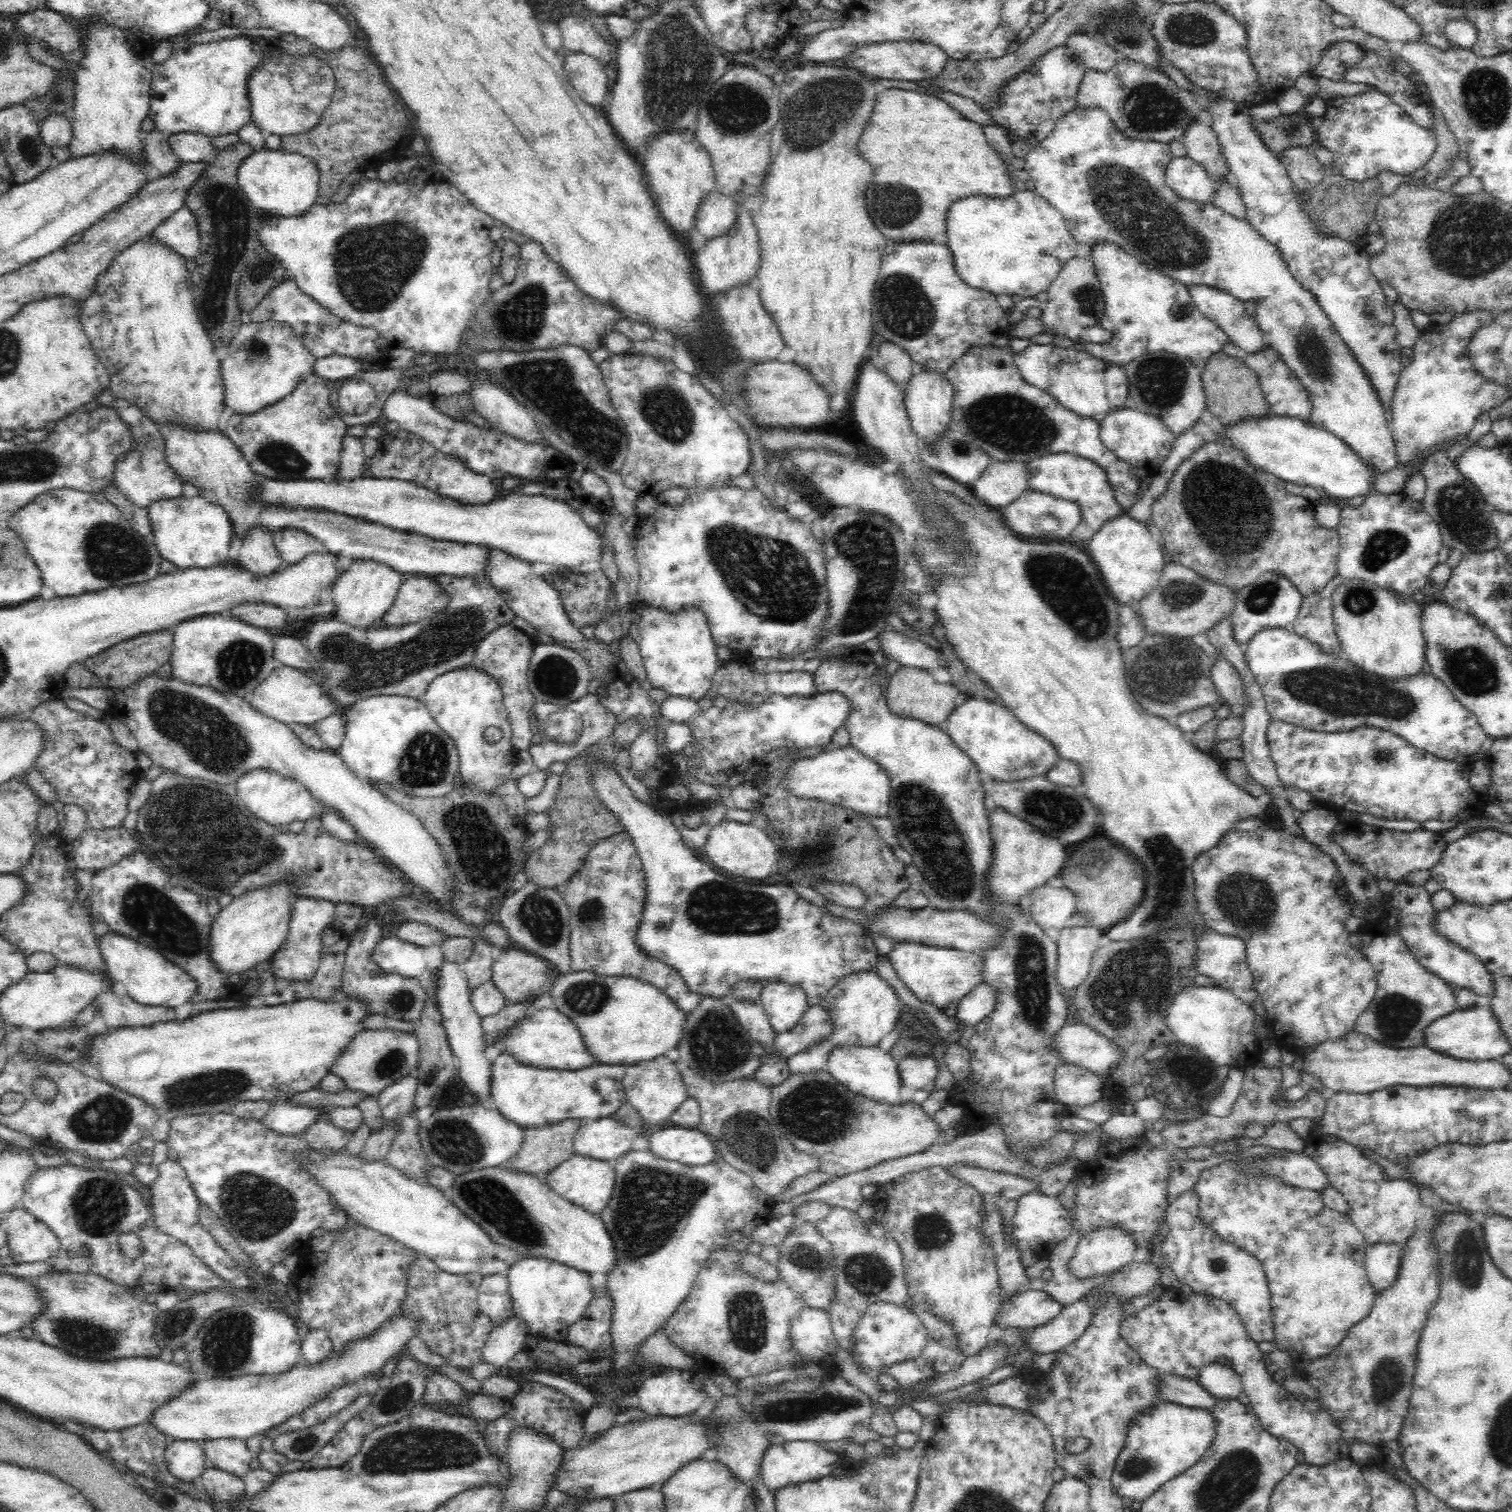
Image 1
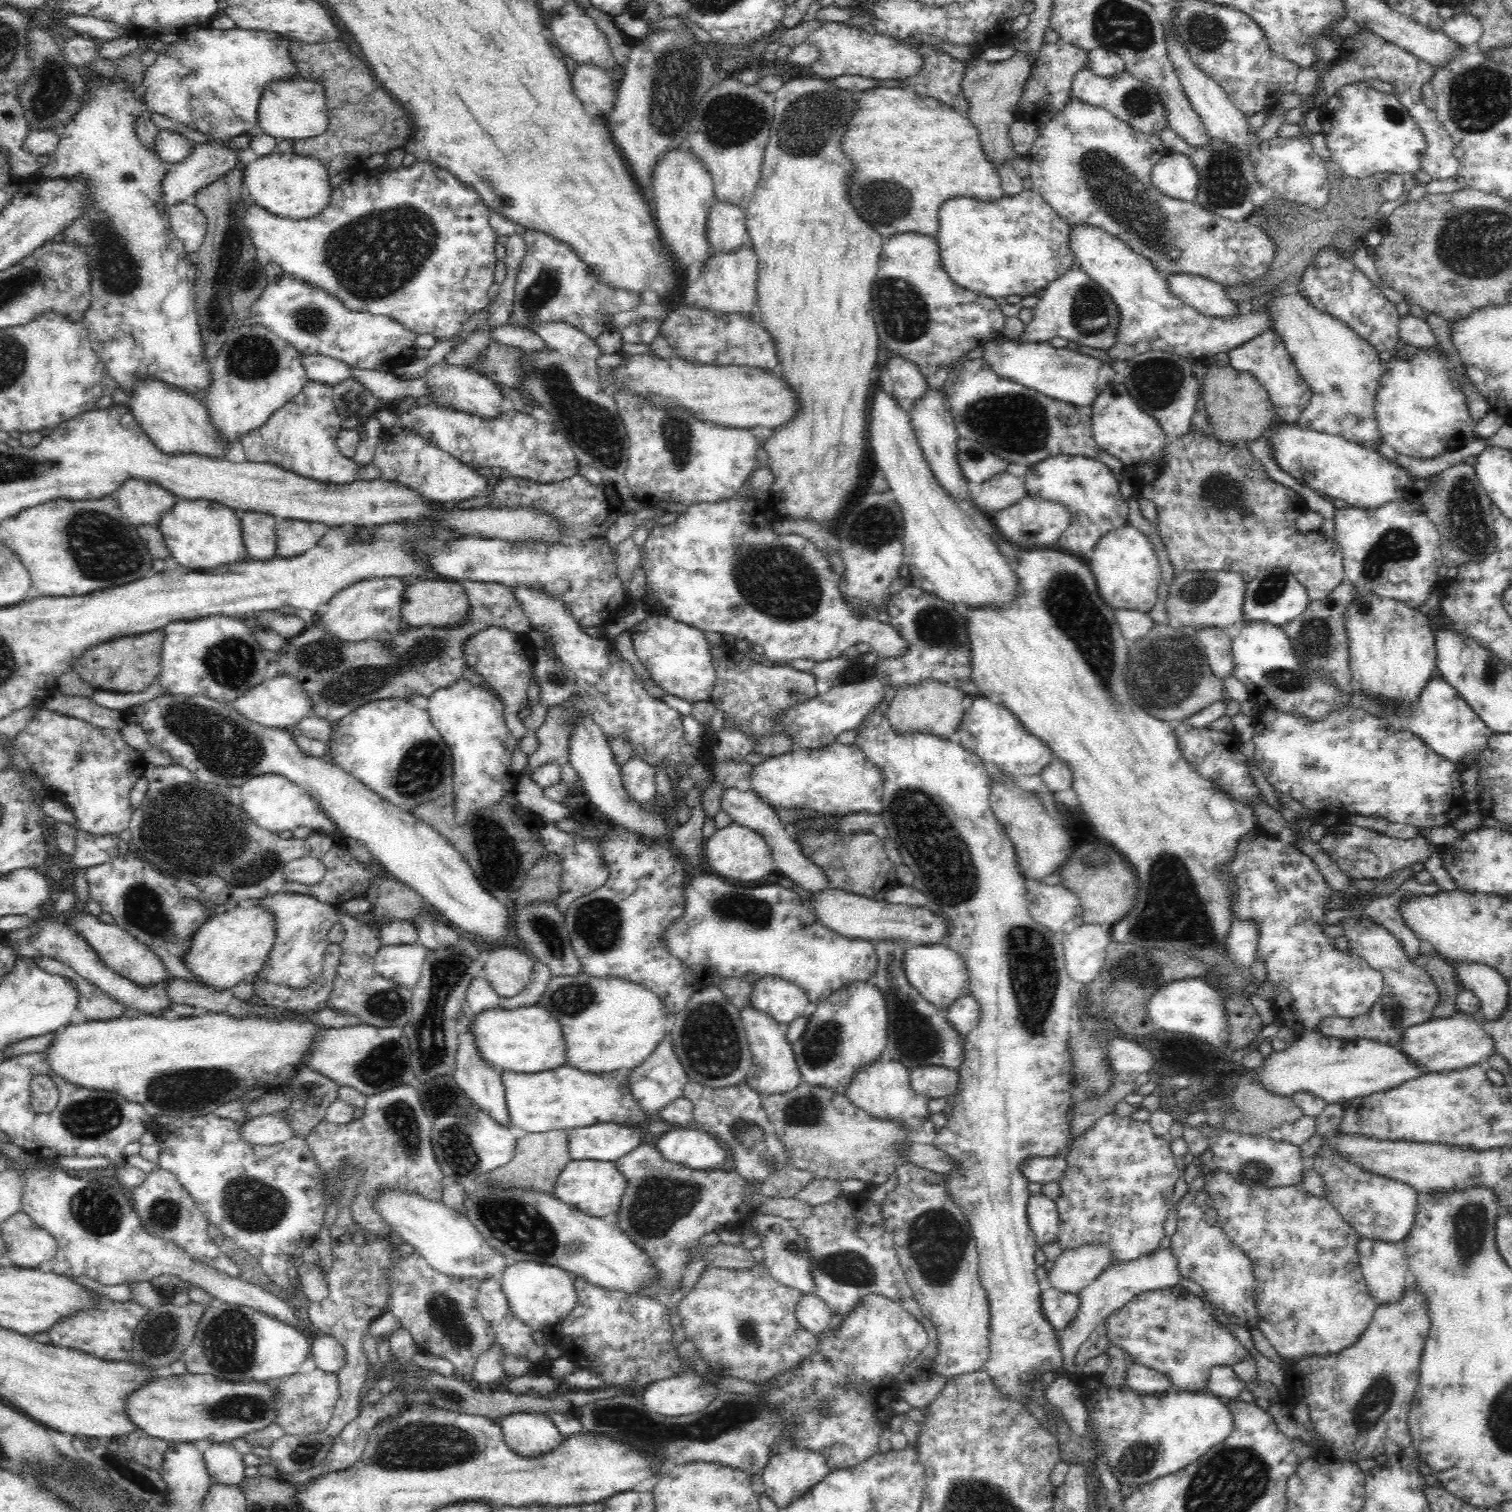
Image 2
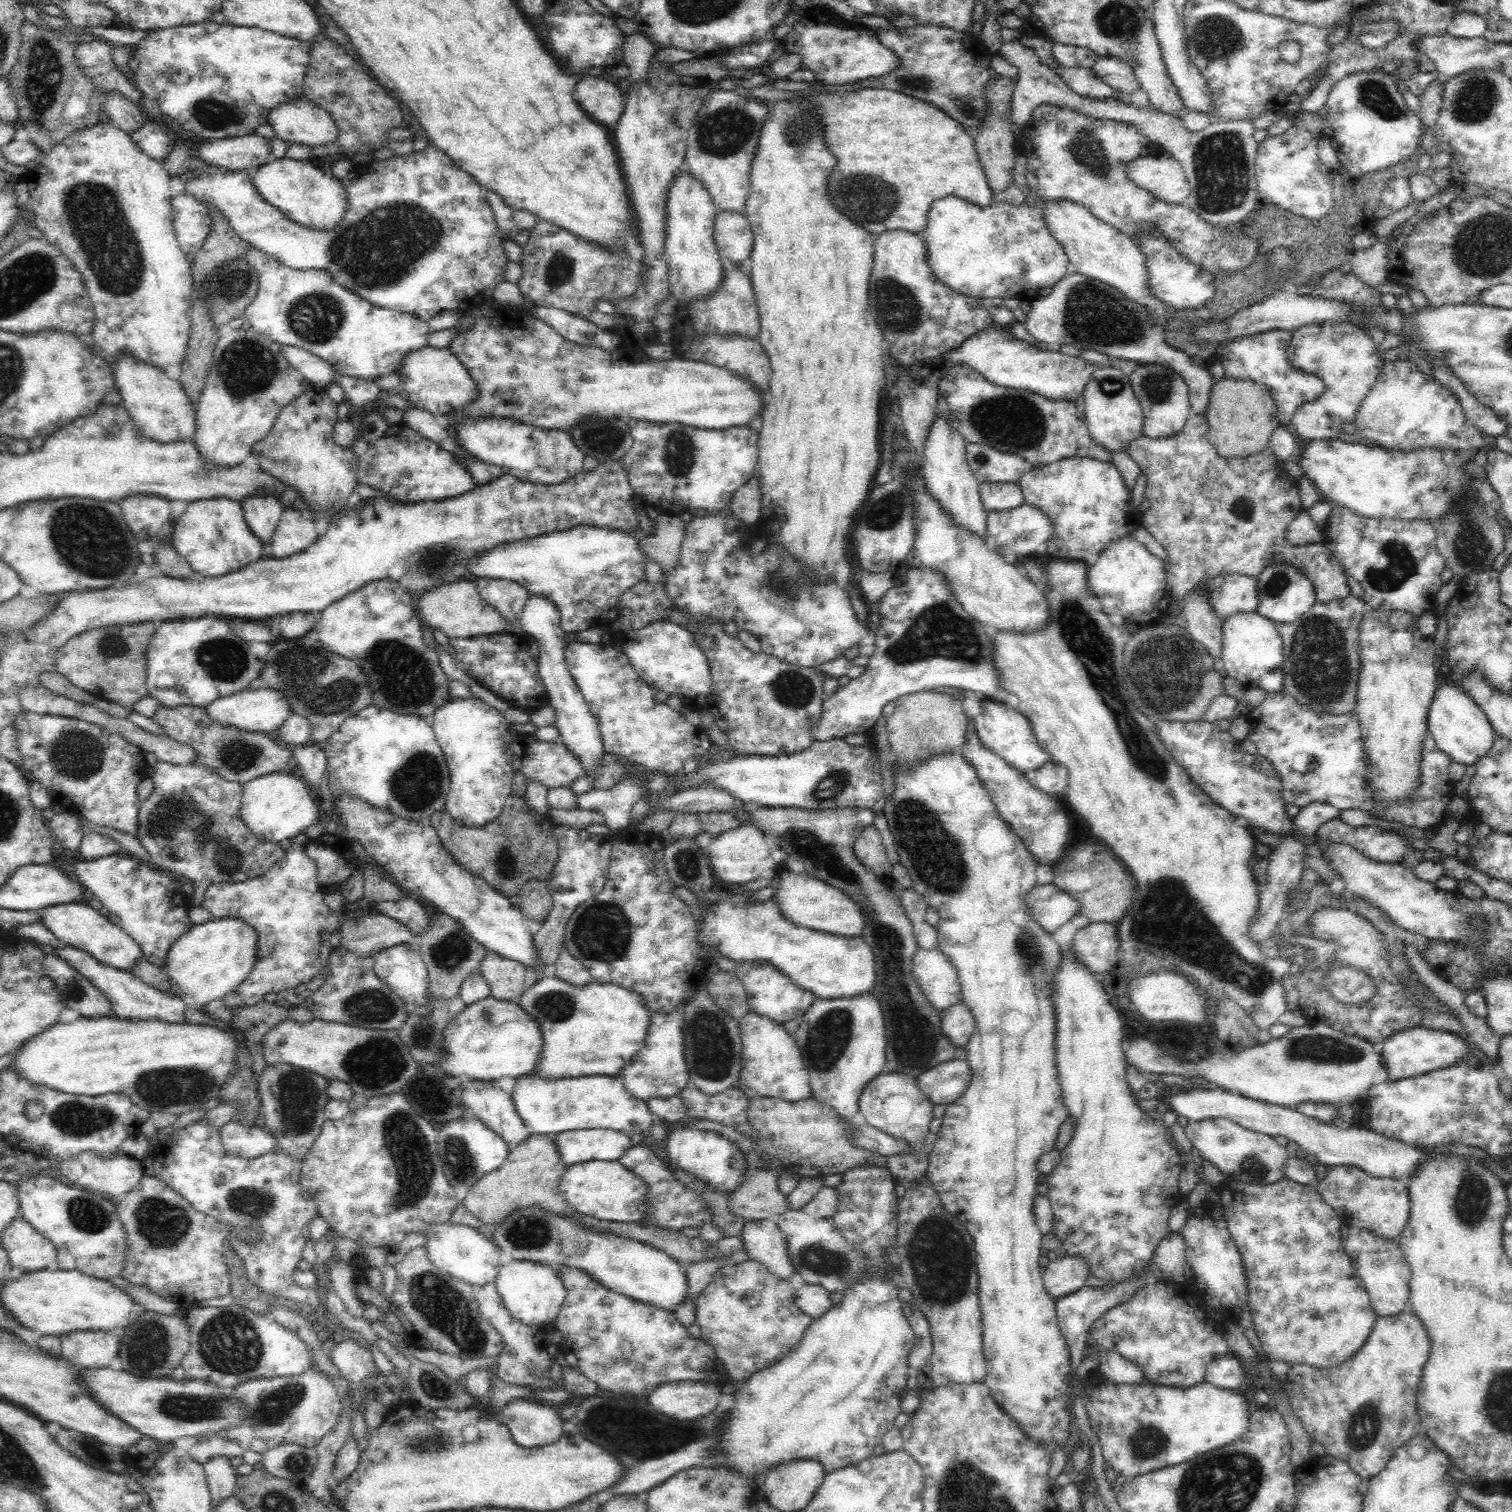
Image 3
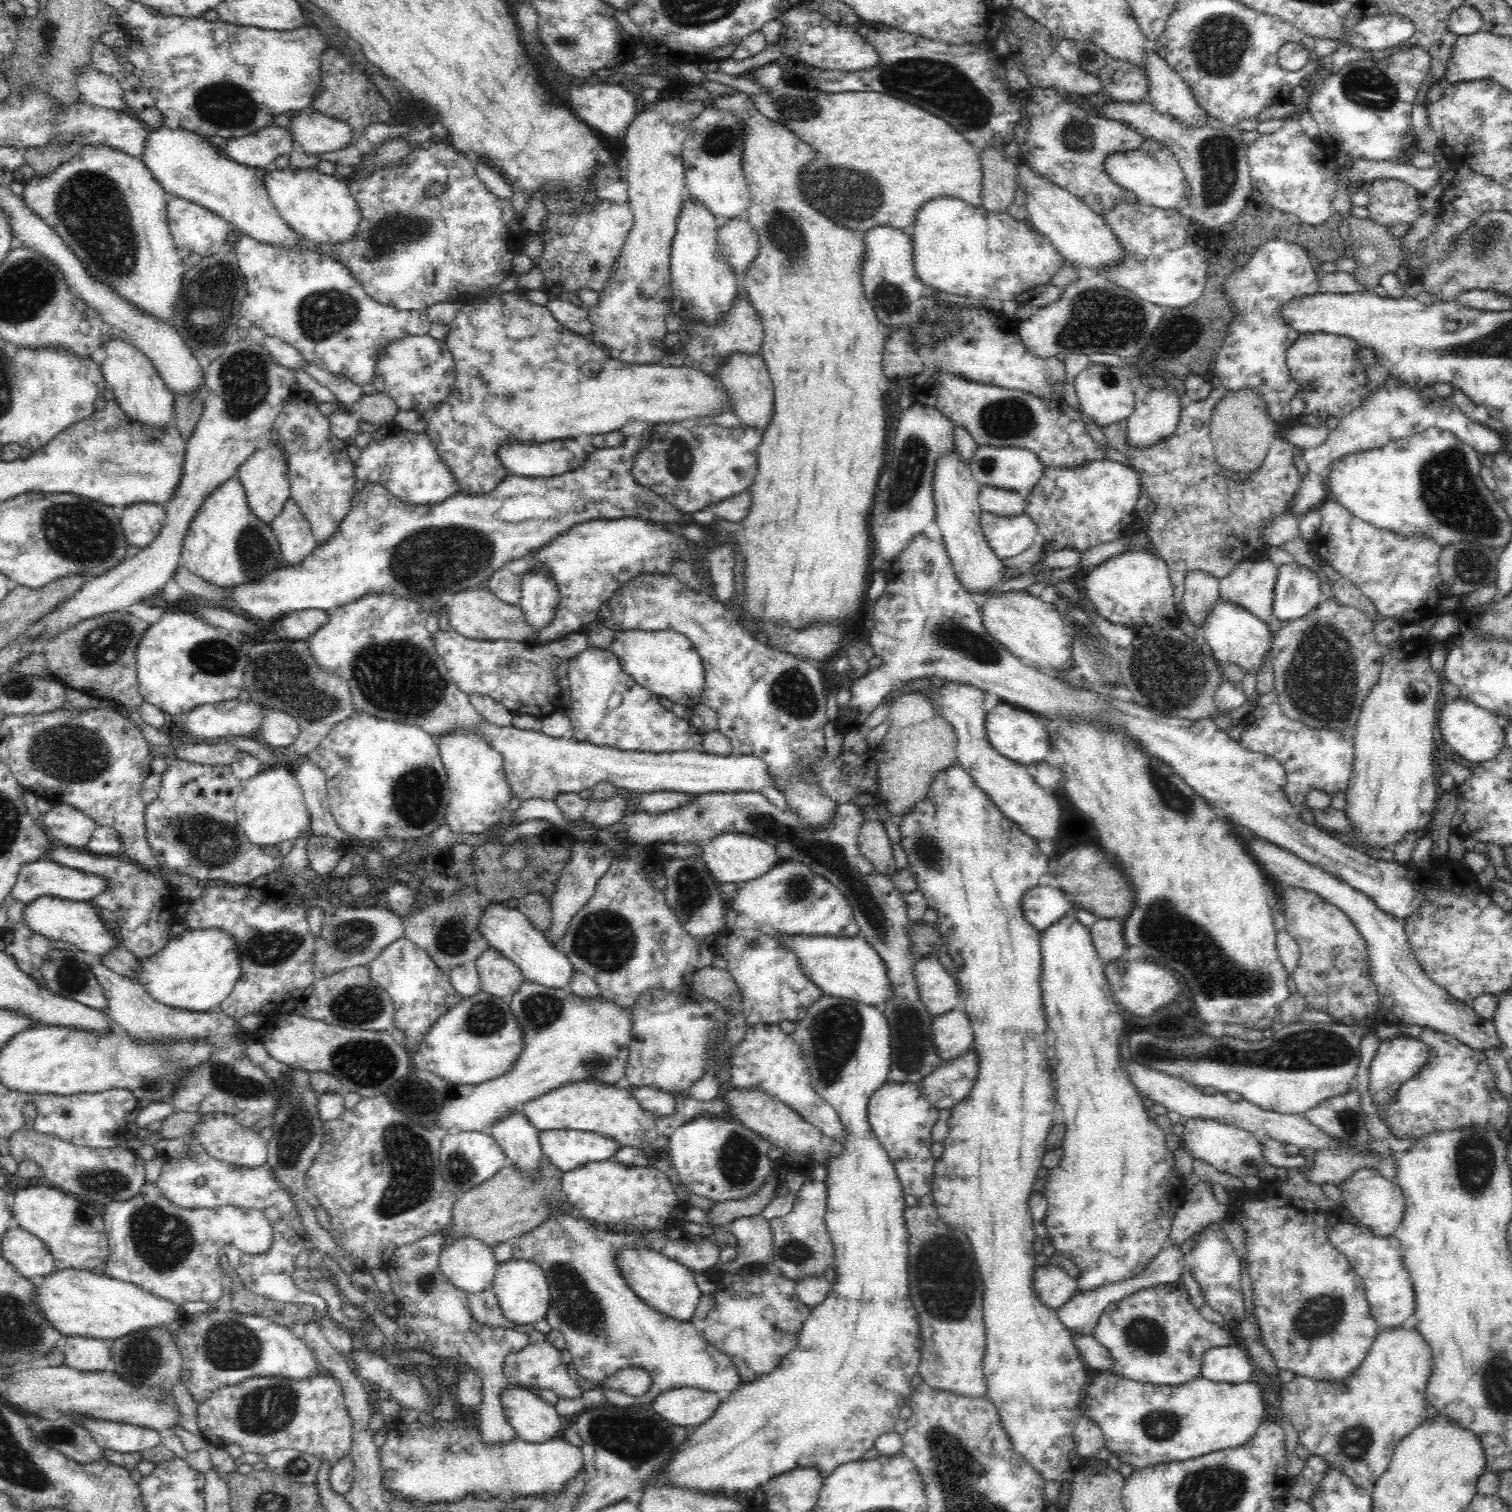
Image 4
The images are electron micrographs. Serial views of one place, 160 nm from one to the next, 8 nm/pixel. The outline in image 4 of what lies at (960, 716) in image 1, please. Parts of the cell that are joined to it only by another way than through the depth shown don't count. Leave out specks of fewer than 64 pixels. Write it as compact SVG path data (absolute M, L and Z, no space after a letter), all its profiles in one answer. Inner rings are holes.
M1000 702L988 712L985 725L988 740L996 752L1017 763L1029 766L1044 761L1051 750L1046 723L1045 718L1036 713L1018 708L1010 703Z

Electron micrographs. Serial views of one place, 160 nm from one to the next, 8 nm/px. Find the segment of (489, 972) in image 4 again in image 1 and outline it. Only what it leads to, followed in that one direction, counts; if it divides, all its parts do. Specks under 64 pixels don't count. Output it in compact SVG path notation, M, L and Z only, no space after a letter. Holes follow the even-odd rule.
M513 946L504 950L494 961L490 980L494 983L496 989L504 995L505 1002L518 1004L518 1002L522 1002L530 996L540 996L542 992L549 991L554 976L552 968L543 959Z

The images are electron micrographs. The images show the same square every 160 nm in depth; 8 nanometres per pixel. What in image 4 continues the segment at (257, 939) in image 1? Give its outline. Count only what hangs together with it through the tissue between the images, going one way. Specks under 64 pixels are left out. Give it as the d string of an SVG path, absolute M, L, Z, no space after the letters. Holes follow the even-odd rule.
M214 928L186 931L171 937L156 954L138 958L130 978L164 1006L203 1013L220 1004L232 992L240 978L240 959L236 956L236 943L226 931Z

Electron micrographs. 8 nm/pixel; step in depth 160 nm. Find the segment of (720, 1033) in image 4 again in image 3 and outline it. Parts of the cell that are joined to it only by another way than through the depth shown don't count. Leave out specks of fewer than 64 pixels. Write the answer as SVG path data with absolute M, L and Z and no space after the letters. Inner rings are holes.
M683 1009L653 1011L649 1014L647 1033L632 1061L624 1065L620 1077L625 1089L640 1100L668 1098L679 1095L689 1084L689 1070L684 1057L684 1027L687 1024Z

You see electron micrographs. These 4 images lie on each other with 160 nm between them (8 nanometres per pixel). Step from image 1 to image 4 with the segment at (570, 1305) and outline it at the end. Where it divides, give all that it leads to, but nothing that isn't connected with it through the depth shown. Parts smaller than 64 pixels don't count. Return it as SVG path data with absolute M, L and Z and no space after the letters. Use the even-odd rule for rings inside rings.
M512 1259L498 1264L492 1288L498 1305L509 1322L522 1326L545 1320L551 1295L545 1274L536 1263Z

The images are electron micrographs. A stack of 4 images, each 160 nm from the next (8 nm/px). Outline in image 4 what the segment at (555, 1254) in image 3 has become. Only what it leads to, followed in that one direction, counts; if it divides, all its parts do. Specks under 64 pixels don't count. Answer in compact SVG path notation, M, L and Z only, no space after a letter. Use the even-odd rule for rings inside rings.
M622 1249L619 1256L618 1264L623 1269L624 1279L642 1302L673 1320L692 1323L703 1296L694 1279L694 1272L650 1249Z

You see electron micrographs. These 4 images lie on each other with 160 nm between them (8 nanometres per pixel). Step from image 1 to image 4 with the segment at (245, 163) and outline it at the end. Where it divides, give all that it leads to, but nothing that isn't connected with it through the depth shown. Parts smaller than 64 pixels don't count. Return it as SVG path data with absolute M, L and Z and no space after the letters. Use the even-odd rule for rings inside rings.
M270 167L264 175L264 184L286 225L302 236L308 245L341 245L355 237L362 220L361 209L345 180L338 180L311 167L299 170Z

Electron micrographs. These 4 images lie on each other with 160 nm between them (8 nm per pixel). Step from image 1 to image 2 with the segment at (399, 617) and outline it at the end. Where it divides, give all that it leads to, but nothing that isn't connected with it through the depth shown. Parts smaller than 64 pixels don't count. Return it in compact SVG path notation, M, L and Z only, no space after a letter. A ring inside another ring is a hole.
M420 580L414 585L408 585L404 591L403 599L404 604L401 613L403 614L403 622L409 628L453 629L454 627L461 627L466 621L469 621L471 615L468 595L457 581Z

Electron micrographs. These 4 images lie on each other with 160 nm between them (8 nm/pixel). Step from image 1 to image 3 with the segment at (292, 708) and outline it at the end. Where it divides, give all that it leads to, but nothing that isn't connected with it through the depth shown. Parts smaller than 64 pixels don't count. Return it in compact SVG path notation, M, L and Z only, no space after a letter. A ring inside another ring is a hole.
M259 688L256 690L244 689L243 691L217 698L204 707L204 713L210 721L218 723L220 727L242 730L244 732L272 733L284 722L284 718L290 714L288 701L280 691L270 688Z

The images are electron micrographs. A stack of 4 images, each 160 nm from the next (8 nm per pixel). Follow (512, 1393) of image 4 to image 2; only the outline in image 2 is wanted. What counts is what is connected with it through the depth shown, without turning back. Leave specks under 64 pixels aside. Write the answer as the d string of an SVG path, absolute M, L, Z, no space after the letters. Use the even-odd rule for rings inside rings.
M520 1411L500 1418L507 1445L522 1456L540 1456L563 1442L549 1414Z

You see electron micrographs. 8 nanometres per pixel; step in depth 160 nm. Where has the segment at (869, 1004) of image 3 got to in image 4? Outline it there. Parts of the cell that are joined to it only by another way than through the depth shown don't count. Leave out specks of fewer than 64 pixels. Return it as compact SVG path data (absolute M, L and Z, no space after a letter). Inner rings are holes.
M823 993L819 999L808 1009L804 1018L795 1022L794 1032L791 1037L800 1046L800 1053L806 1063L806 1067L811 1078L811 1085L814 1090L825 1100L831 1104L840 1119L840 1123L844 1125L844 1140L841 1141L842 1150L840 1153L834 1154L828 1164L826 1164L827 1176L824 1180L826 1185L826 1212L824 1214L824 1224L830 1240L832 1241L832 1249L834 1249L833 1269L836 1273L836 1280L831 1284L830 1293L820 1302L820 1305L811 1309L808 1318L805 1318L799 1340L776 1370L765 1374L763 1377L742 1384L738 1390L732 1392L732 1396L727 1402L721 1404L716 1410L714 1416L693 1427L692 1434L688 1438L684 1438L684 1442L680 1442L678 1448L670 1454L670 1458L666 1458L666 1462L652 1472L652 1476L642 1482L642 1491L646 1487L676 1487L680 1489L688 1489L696 1491L696 1493L722 1493L728 1498L734 1498L734 1494L742 1494L748 1490L756 1490L760 1486L767 1485L774 1477L790 1472L795 1468L810 1467L815 1468L822 1478L825 1479L837 1466L846 1464L847 1462L860 1461L863 1454L873 1447L876 1438L881 1434L894 1432L894 1425L899 1419L899 1414L904 1406L908 1405L913 1394L913 1386L911 1385L912 1376L917 1373L921 1350L923 1348L923 1339L920 1329L920 1320L917 1317L917 1310L910 1300L910 1280L908 1275L908 1253L909 1238L904 1213L907 1209L904 1201L904 1191L898 1178L894 1163L888 1156L887 1150L884 1150L879 1138L873 1133L868 1118L868 1103L873 1094L888 1083L891 1072L891 1036L890 1028L888 1028L888 1020L882 1016L882 1012L878 1012L875 1006L858 1004L857 1002L848 1002L842 998L834 998L833 996Z

